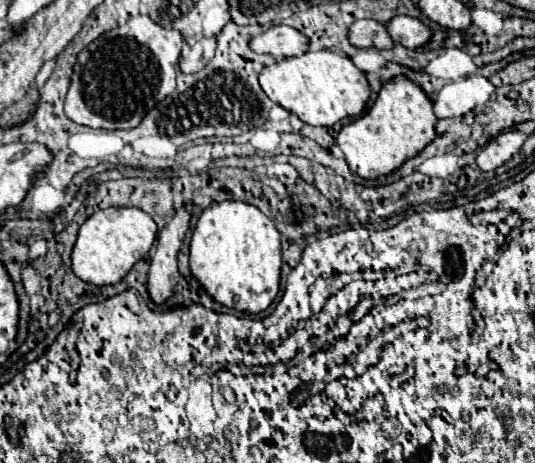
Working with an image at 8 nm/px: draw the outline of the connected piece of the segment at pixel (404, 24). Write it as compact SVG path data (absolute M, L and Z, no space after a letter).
M408 15L394 17L386 27L388 27L388 33L394 39L394 43L400 43L408 49L418 49L432 39L430 27L426 27L420 19L414 19Z

